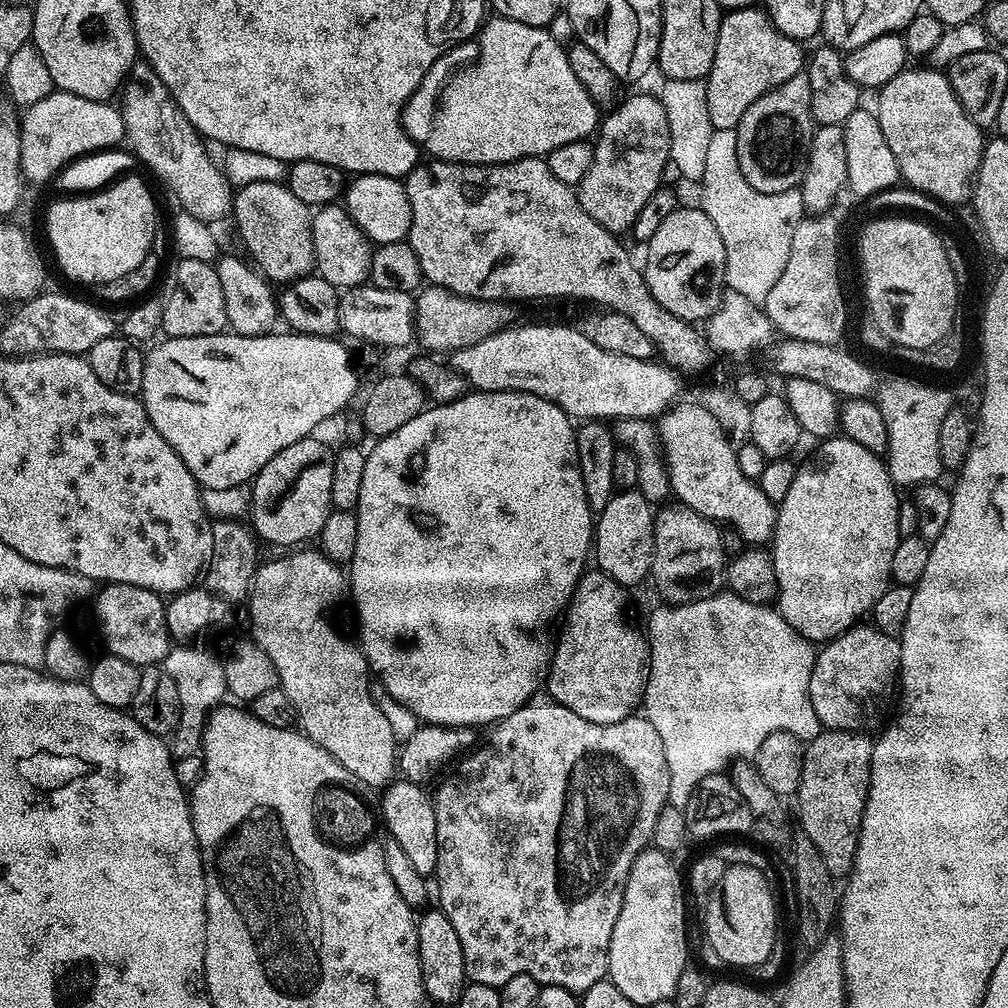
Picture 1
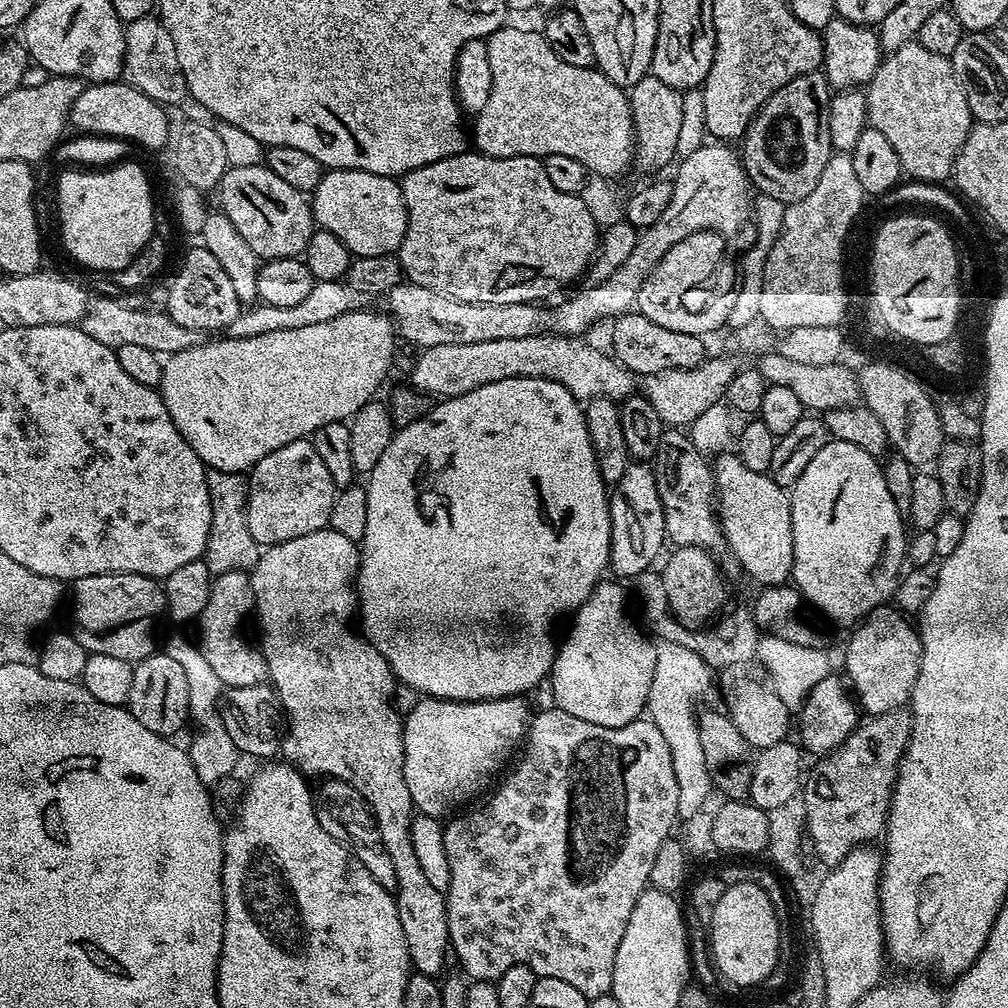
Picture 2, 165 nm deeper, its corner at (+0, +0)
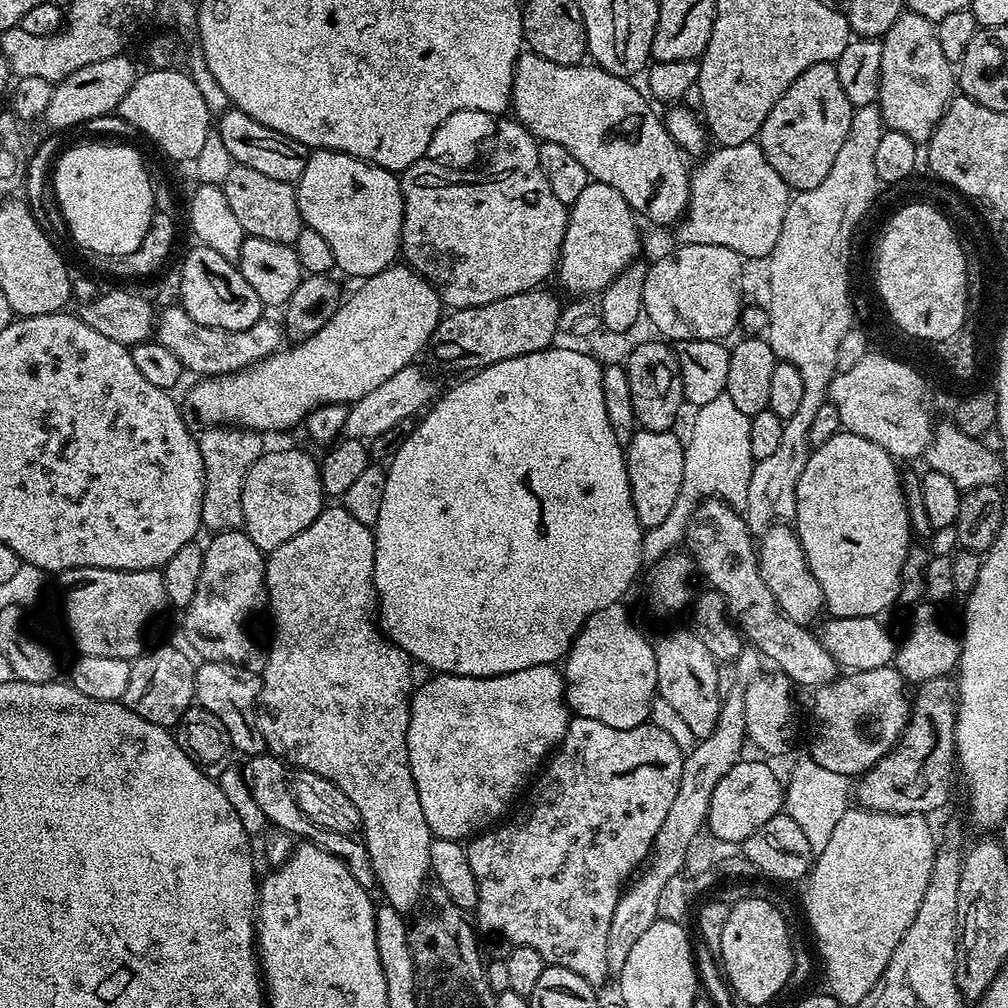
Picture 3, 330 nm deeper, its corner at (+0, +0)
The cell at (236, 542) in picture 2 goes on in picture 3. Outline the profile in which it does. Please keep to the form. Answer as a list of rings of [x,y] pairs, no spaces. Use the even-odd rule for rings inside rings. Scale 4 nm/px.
[[[208,426],[203,429],[204,433],[199,433],[198,443],[200,445],[200,453],[202,454],[202,466],[204,467],[204,501],[202,502],[202,518],[201,525],[205,529],[209,528],[209,533],[217,532],[234,532],[244,527],[244,515],[242,514],[242,486],[246,482],[246,474],[250,470],[250,466],[254,466],[257,458],[264,455],[266,445],[264,445],[265,437],[259,432],[253,432],[250,428],[237,428],[235,426]]]

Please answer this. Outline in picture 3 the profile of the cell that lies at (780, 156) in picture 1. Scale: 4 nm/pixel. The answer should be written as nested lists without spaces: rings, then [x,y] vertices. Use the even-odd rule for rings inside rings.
[[[835,63],[810,66],[790,82],[786,94],[782,94],[770,114],[766,114],[758,137],[766,162],[778,170],[789,189],[814,190],[814,186],[830,174],[830,166],[834,166],[834,158],[838,158],[838,150],[842,150],[842,142],[846,142],[850,134],[853,111],[846,90],[842,90],[842,82],[838,82]]]

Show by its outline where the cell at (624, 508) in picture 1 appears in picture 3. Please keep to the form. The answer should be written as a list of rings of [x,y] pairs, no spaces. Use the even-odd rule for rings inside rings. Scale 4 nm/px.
[[[638,430],[626,445],[624,461],[628,467],[634,514],[638,514],[638,522],[645,530],[660,526],[669,517],[682,486],[685,441],[679,440],[674,433],[672,430]]]

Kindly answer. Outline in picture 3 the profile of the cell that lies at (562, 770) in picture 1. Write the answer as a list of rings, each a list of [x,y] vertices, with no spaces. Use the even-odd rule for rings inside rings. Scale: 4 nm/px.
[[[585,716],[569,719],[566,734],[560,739],[558,747],[551,753],[550,759],[543,765],[542,771],[539,773],[540,781],[536,785],[534,785],[535,783],[531,785],[532,793],[528,797],[526,797],[527,795],[523,797],[524,805],[520,809],[518,809],[519,807],[515,809],[516,817],[513,820],[505,819],[471,837],[470,843],[467,845],[470,870],[474,870],[474,878],[478,886],[478,900],[474,909],[475,927],[483,935],[485,932],[488,936],[497,936],[498,939],[505,940],[512,948],[530,946],[530,950],[538,950],[538,954],[542,954],[545,965],[574,970],[574,974],[578,974],[578,978],[582,978],[590,985],[600,986],[604,979],[609,979],[610,973],[606,962],[606,937],[610,931],[610,918],[614,918],[614,906],[618,906],[622,889],[629,877],[633,875],[632,870],[638,864],[643,865],[649,859],[652,841],[655,840],[662,822],[666,822],[666,814],[670,814],[670,805],[674,803],[674,794],[678,794],[678,782],[682,778],[684,757],[685,753],[676,745],[674,738],[670,738],[670,734],[666,734],[666,730],[662,730],[651,722],[645,722],[636,728],[615,728],[606,726],[602,722],[594,722],[594,718]]]

